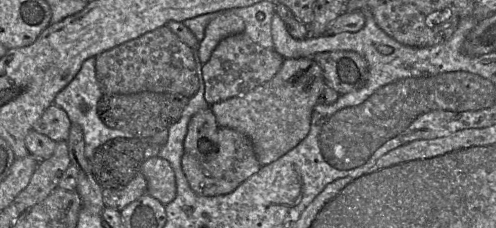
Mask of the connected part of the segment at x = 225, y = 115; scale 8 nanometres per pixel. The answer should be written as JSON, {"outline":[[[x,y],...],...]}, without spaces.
{"outline":[[[313,58],[285,59],[277,74],[254,90],[210,105],[219,127],[230,128],[247,136],[259,163],[266,166],[297,146],[309,133],[312,112],[326,86],[321,67]]]}

